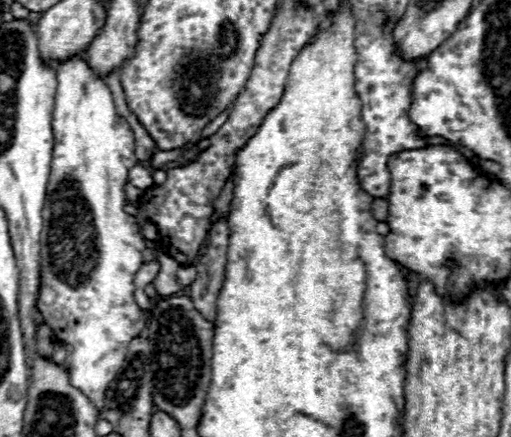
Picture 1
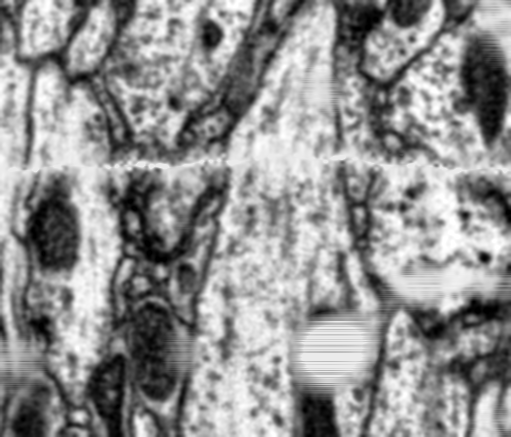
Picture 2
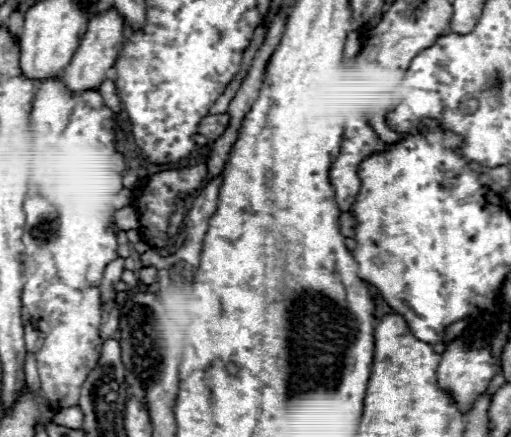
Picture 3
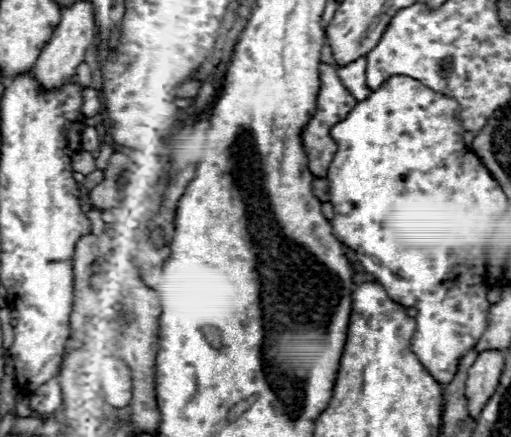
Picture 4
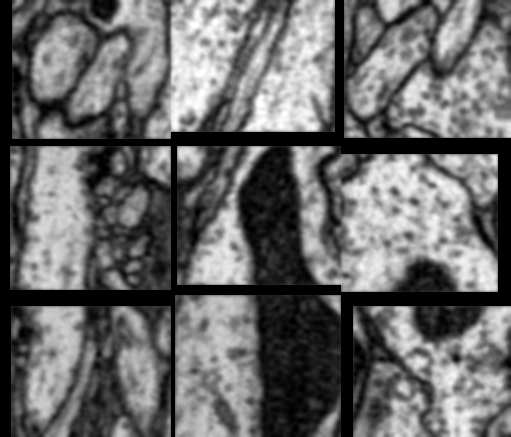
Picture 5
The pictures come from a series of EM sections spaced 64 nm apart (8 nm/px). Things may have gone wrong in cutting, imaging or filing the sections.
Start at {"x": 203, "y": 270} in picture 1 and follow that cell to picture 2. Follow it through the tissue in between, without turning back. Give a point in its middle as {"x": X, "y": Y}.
{"x": 187, "y": 271}

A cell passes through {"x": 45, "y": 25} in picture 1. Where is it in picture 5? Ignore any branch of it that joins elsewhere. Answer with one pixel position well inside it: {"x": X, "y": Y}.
{"x": 62, "y": 52}

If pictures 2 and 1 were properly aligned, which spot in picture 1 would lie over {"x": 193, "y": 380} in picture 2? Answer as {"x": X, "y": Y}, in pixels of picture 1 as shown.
{"x": 215, "y": 380}

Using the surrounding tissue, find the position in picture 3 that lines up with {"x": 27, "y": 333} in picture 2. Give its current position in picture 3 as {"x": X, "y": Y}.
{"x": 20, "y": 333}

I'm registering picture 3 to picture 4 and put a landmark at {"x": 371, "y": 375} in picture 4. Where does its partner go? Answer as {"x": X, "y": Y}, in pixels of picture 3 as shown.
{"x": 392, "y": 413}

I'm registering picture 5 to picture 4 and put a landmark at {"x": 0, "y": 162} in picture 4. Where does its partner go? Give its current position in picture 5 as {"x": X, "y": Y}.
{"x": 29, "y": 177}

